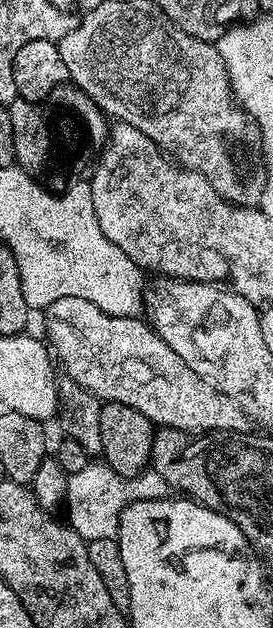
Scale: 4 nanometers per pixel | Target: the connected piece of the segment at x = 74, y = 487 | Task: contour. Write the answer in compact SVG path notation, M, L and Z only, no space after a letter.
M91 462L79 470L79 474L68 477L69 485L64 507L69 508L67 523L84 538L86 542L95 538L116 540L123 510L140 500L164 500L171 489L163 474L146 470L137 476L120 476L114 468L104 462Z

